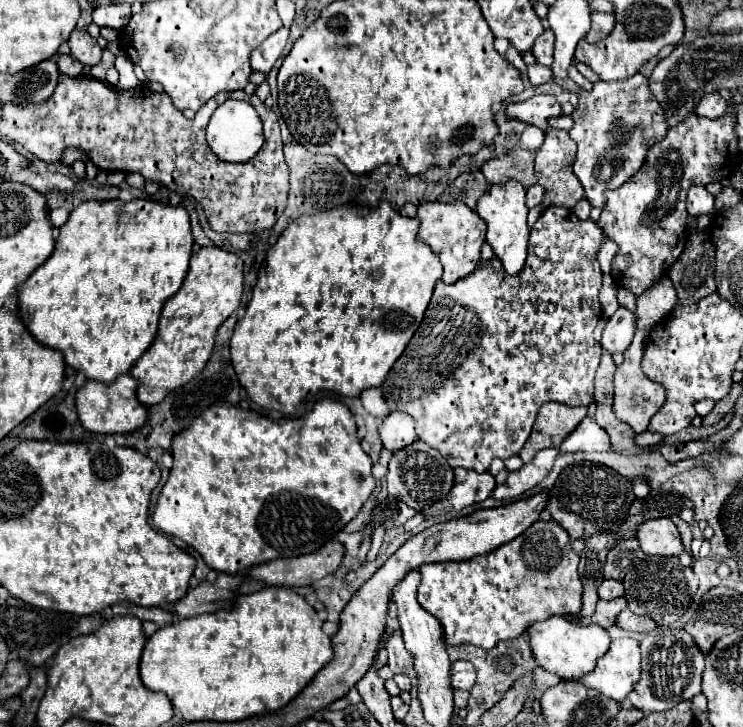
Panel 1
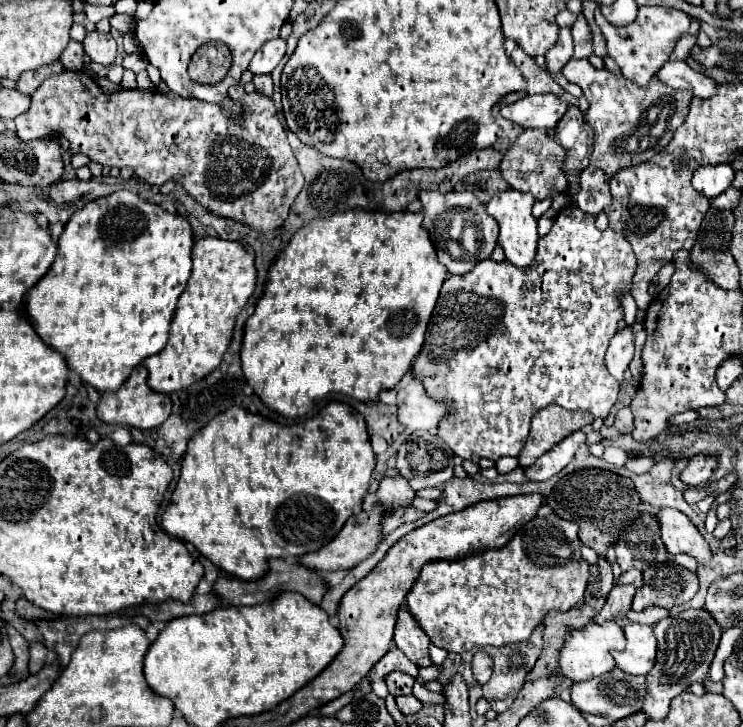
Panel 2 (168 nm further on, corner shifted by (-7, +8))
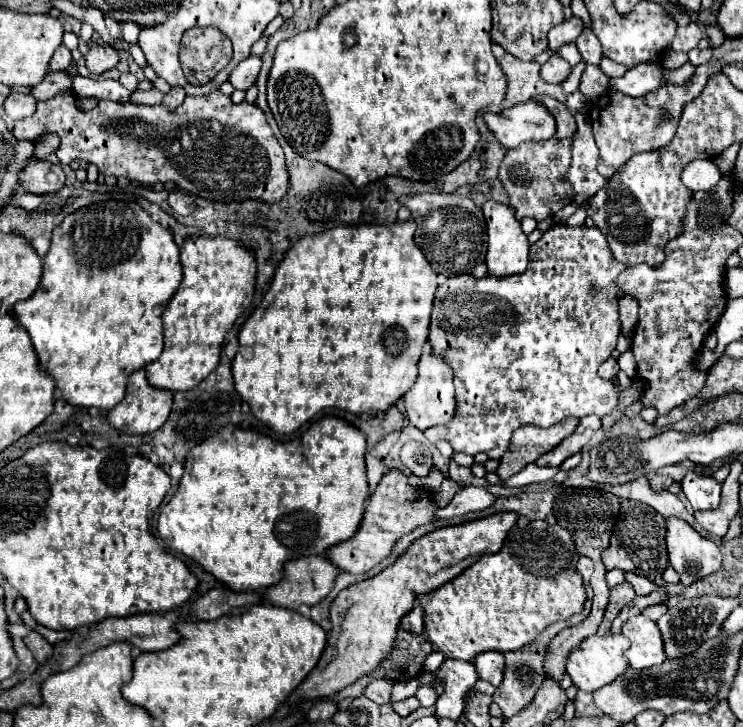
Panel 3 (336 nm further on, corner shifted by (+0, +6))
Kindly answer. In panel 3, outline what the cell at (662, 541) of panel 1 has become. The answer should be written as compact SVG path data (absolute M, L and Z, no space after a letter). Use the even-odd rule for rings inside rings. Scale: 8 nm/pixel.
M668 519L666 545L670 565L680 575L680 583L684 587L722 567L720 547L694 531L686 521Z

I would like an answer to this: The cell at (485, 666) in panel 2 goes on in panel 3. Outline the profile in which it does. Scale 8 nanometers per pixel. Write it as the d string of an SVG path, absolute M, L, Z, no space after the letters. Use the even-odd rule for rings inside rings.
M496 651L480 653L474 659L474 667L476 667L480 679L490 681L492 685L500 687L502 675L504 675L504 655L502 653L496 653Z

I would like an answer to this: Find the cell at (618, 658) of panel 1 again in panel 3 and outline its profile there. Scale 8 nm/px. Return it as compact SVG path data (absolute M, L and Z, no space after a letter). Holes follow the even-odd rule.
M636 615L624 623L622 633L632 643L630 649L626 651L632 669L646 669L666 661L662 633L652 619L644 615Z

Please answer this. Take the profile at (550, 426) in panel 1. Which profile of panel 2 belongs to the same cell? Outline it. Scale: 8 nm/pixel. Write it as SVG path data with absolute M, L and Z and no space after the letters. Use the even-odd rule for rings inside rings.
M547 405L539 413L535 413L531 421L531 431L525 441L525 447L519 455L519 465L529 467L535 463L537 457L547 453L567 435L579 431L581 427L593 423L593 415L589 411L569 411L559 405Z

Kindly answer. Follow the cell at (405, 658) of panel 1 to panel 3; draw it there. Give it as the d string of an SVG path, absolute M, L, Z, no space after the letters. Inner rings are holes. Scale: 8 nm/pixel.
M416 603L414 609L402 619L400 625L402 625L402 629L408 629L408 631L412 631L416 635L424 633L424 609Z

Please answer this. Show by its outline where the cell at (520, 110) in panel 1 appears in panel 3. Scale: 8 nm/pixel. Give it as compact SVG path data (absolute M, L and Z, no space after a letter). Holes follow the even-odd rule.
M538 101L520 103L502 113L484 113L486 127L504 149L516 149L528 141L544 141L554 137L556 123L548 109Z

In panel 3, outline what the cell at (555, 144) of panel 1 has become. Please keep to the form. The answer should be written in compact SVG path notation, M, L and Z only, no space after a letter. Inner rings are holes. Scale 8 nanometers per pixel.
M548 95L544 97L536 97L538 103L542 103L554 117L556 121L556 137L572 137L576 133L576 123L574 123L574 115L568 111L568 107Z

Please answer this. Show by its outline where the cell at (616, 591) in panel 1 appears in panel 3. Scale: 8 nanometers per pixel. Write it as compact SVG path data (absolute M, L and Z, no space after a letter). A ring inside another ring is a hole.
M626 573L626 581L634 587L636 595L650 595L656 589L656 583L652 583L646 577L640 577L636 573Z

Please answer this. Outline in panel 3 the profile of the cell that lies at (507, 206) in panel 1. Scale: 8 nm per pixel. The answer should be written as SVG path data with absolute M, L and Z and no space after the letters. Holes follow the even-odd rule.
M486 201L482 211L488 225L488 273L496 277L524 273L528 267L530 245L510 205Z

